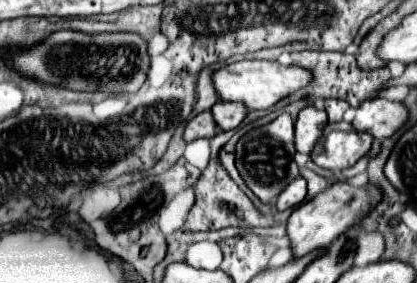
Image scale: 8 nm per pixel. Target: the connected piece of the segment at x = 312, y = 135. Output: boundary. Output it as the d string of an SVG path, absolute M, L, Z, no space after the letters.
M314 106L304 108L296 120L296 150L300 154L310 154L322 138L326 124L328 118L324 110L318 110Z

